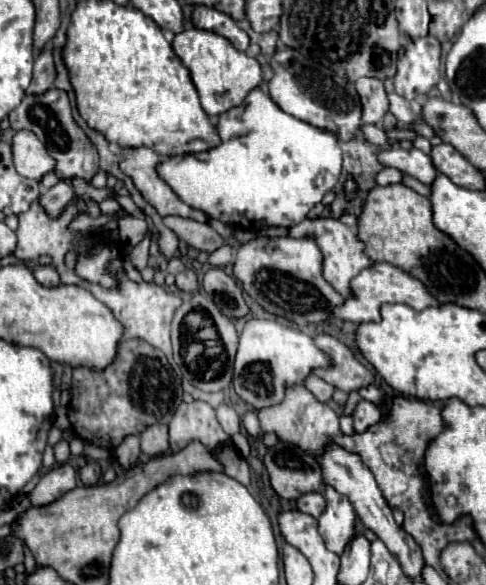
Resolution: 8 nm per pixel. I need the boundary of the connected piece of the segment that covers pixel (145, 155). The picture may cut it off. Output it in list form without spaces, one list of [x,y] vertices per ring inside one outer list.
[[[125,148],[125,160],[121,162],[121,170],[133,178],[139,192],[147,198],[147,202],[161,216],[183,216],[193,218],[197,222],[209,222],[209,216],[201,210],[195,210],[181,202],[177,194],[159,178],[157,164],[159,154],[151,148]]]

